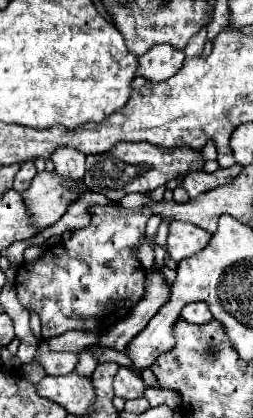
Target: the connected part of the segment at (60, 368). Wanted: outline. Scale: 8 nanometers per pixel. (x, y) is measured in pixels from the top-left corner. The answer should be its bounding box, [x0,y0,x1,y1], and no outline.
[34,353,78,375]

